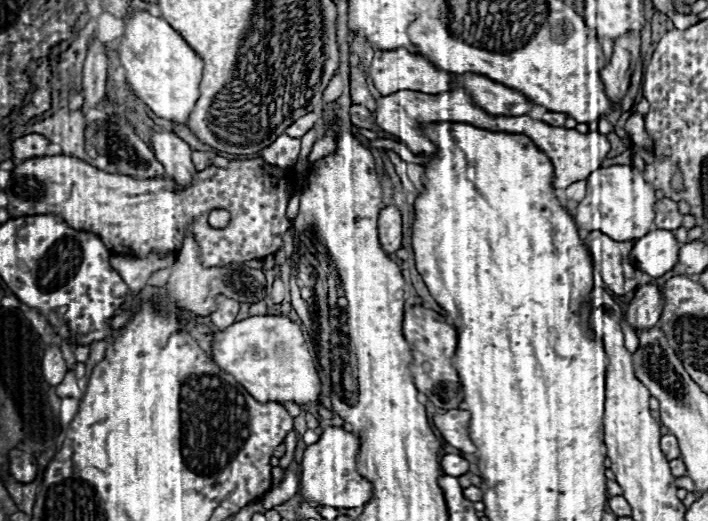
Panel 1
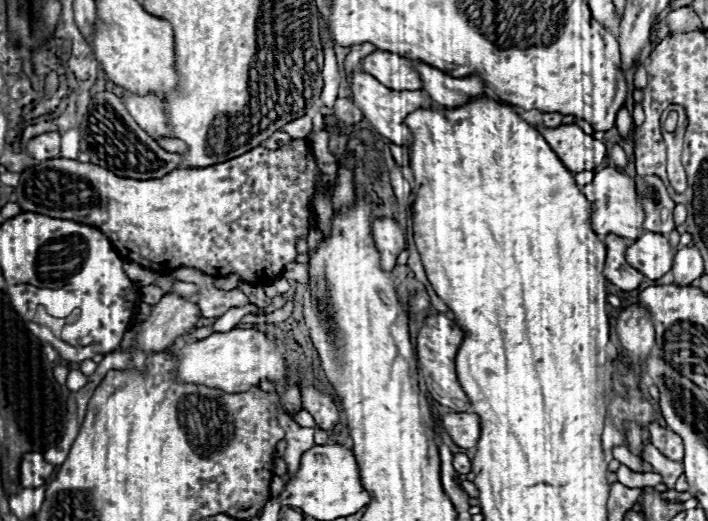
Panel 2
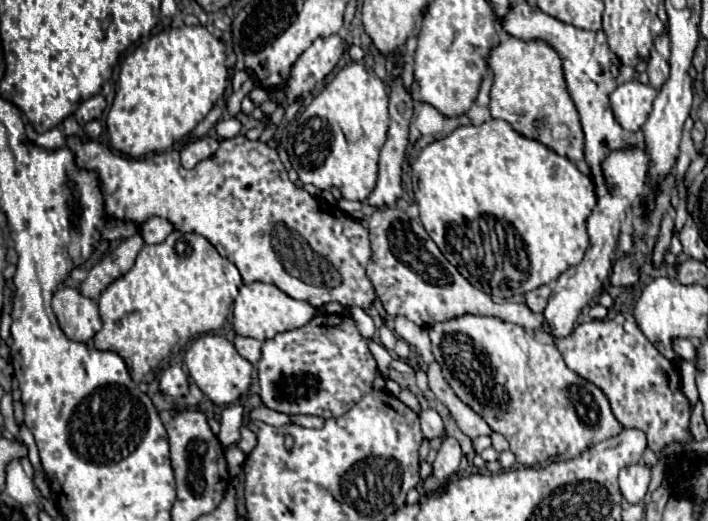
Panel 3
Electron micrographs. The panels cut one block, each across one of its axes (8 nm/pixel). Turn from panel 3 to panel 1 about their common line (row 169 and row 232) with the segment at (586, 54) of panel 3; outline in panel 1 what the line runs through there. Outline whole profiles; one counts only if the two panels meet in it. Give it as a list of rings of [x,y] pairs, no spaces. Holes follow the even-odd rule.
[[[592,230],[584,238],[594,264],[598,266],[604,284],[614,294],[628,294],[638,288],[642,272],[630,262],[630,252],[634,242],[616,242],[598,230]]]

